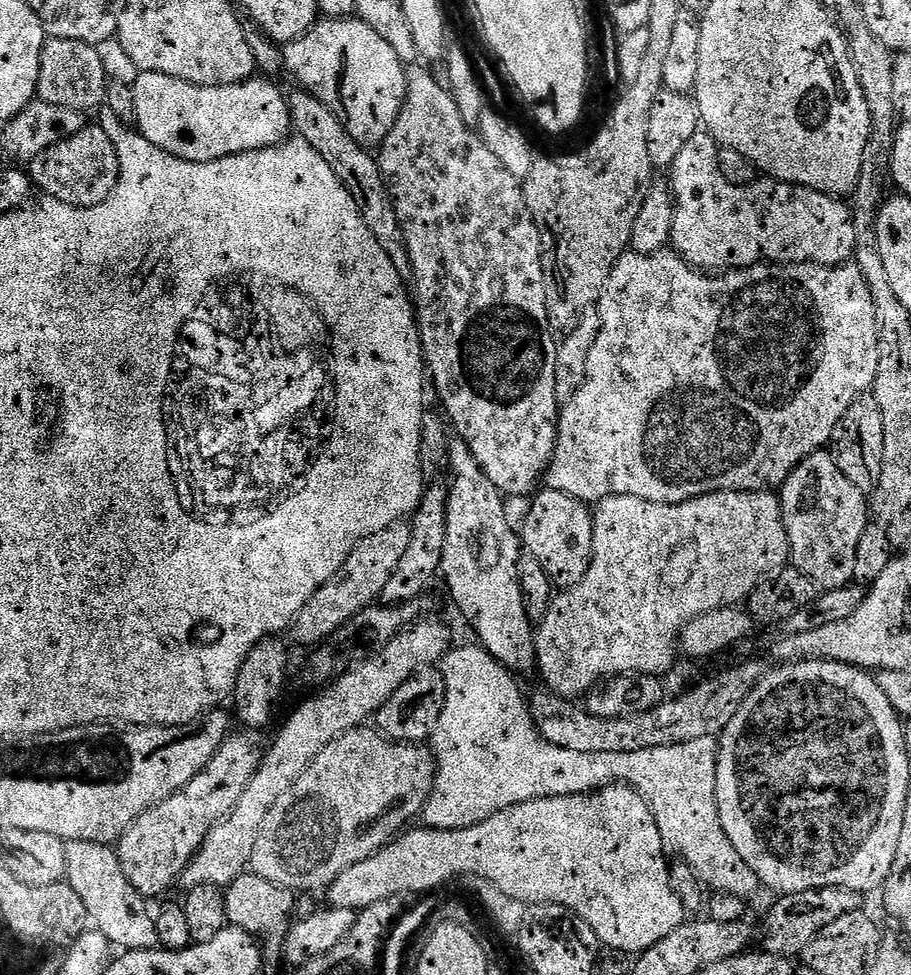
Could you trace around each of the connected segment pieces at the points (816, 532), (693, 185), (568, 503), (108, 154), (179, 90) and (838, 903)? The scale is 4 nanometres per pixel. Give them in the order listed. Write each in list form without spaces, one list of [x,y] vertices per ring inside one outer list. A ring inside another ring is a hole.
[[[831,451],[811,452],[778,489],[780,509],[788,535],[793,569],[816,584],[817,589],[846,588],[853,583],[854,553],[870,523],[870,500],[834,462]]]
[[[697,130],[686,142],[670,175],[676,201],[671,243],[695,267],[731,270],[761,262],[835,266],[853,259],[857,225],[848,221],[843,199],[771,178],[757,178],[751,184],[726,182],[720,173],[717,142],[707,131]]]
[[[545,487],[543,491],[533,498],[528,508],[522,544],[529,555],[542,562],[542,570],[546,570],[553,585],[571,586],[584,579],[592,561],[592,512],[585,501],[562,490]]]
[[[92,126],[92,128],[86,128],[82,132],[80,130],[75,131],[70,138],[66,138],[46,150],[42,150],[42,154],[38,154],[38,158],[30,161],[26,171],[31,176],[33,185],[39,191],[40,188],[44,191],[43,195],[45,197],[58,202],[66,202],[75,208],[89,208],[111,199],[114,190],[118,186],[120,163],[118,162],[118,154],[111,136],[107,132],[103,132],[98,126]]]
[[[140,72],[137,82],[132,86],[134,94],[134,106],[136,107],[135,125],[138,131],[150,142],[154,142],[154,146],[158,146],[162,150],[166,150],[170,154],[174,154],[178,158],[182,158],[186,162],[214,163],[216,160],[224,160],[231,156],[246,155],[249,152],[262,152],[280,145],[289,139],[288,132],[293,127],[292,118],[289,115],[289,101],[286,99],[285,93],[280,93],[280,88],[268,78],[253,78],[244,80],[240,84],[231,84],[230,86],[198,86],[190,82],[182,82],[178,78],[170,78],[166,74],[158,74],[157,72]]]
[[[819,888],[806,892],[789,892],[781,895],[777,900],[780,901],[769,910],[768,917],[764,920],[764,946],[762,948],[765,953],[771,956],[789,958],[796,958],[804,953],[806,946],[810,946],[810,942],[814,942],[814,938],[818,938],[818,934],[822,930],[826,930],[826,926],[830,926],[830,922],[838,922],[838,918],[842,918],[842,914],[859,912],[862,908],[861,893],[851,892],[845,888]]]

